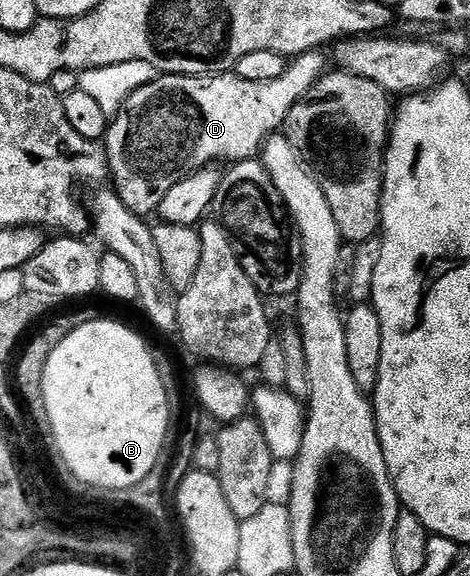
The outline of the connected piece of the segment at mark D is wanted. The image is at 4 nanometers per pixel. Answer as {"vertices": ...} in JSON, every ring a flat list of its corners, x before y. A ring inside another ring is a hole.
{"vertices":[[322,51,301,53,287,64,276,79,253,81,240,79,233,72,209,77,193,77,179,73,155,76,152,83,132,91,121,111,107,124,104,138,106,162,110,164,109,180,124,204,139,215,150,215,159,203,188,175,213,166,214,161,237,163,257,158,266,140,285,126,286,116,299,99,327,72]]}

